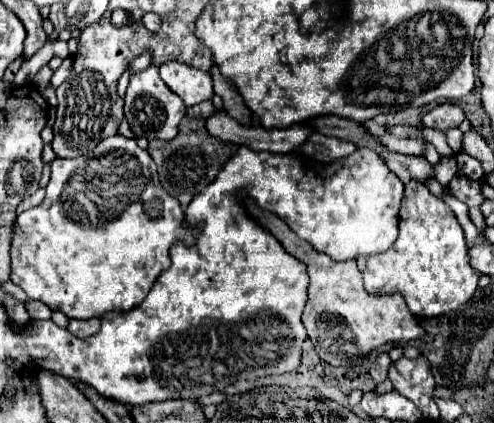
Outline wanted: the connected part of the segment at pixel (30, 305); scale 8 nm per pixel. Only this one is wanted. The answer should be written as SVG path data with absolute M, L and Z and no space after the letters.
M28 300L26 302L26 310L28 310L28 314L30 314L32 320L48 320L50 314L52 314L52 310L46 304L36 302L36 300Z

